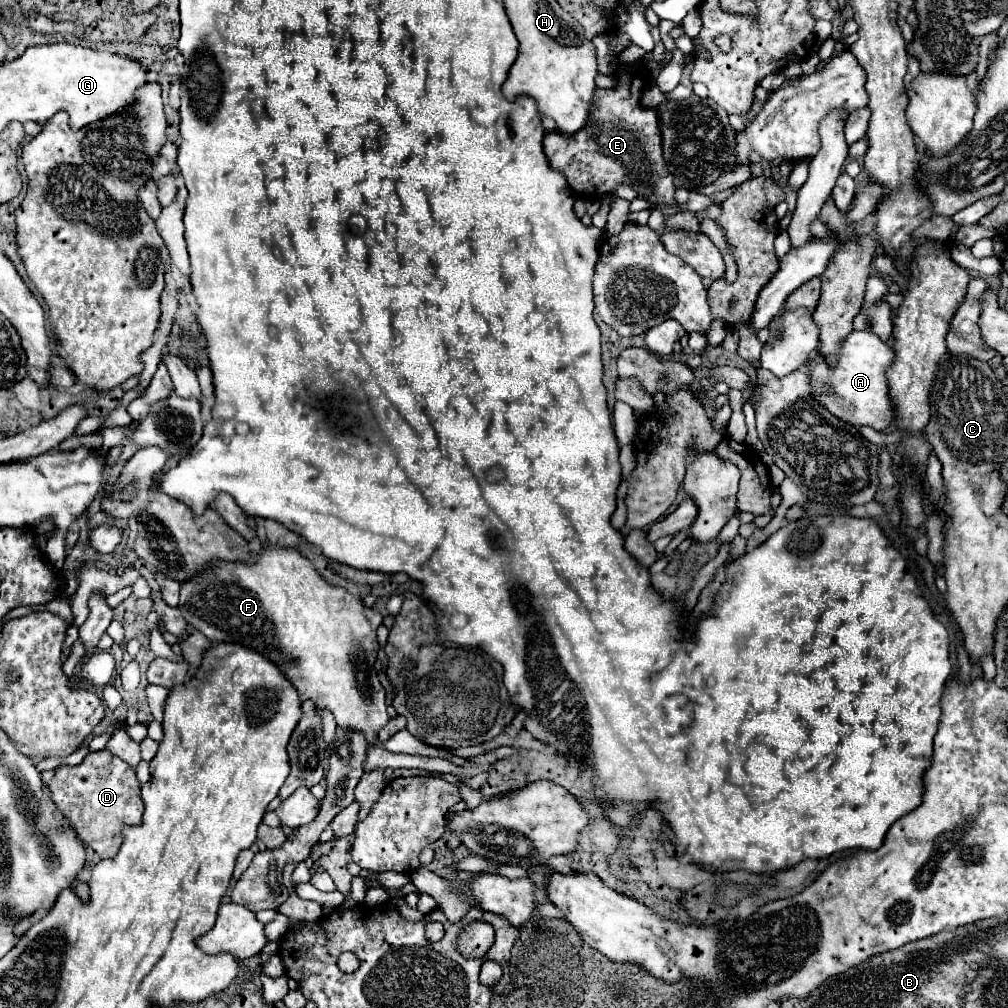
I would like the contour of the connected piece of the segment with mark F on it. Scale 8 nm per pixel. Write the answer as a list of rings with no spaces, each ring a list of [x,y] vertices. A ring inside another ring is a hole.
[[[273,543],[261,547],[263,549],[255,555],[253,563],[215,561],[197,577],[183,581],[179,609],[185,621],[201,631],[211,643],[231,641],[263,653],[279,665],[279,669],[295,685],[301,699],[313,699],[317,709],[329,709],[339,727],[363,729],[367,743],[373,745],[379,729],[389,721],[385,689],[375,671],[375,649],[379,649],[375,631],[383,617],[347,589],[329,585],[317,573],[313,563],[295,547],[279,547]]]

